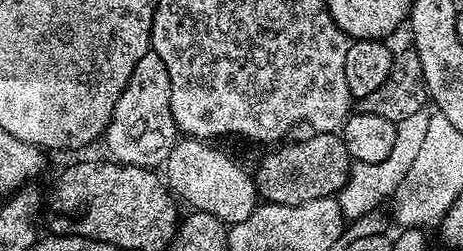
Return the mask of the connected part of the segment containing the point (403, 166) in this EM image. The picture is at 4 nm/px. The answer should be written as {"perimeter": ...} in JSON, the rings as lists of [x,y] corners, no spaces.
{"perimeter":[[[425,108],[411,114],[410,117],[396,121],[395,129],[393,129],[395,141],[387,158],[379,163],[371,163],[368,160],[362,160],[359,163],[356,161],[350,167],[348,180],[337,195],[341,212],[344,213],[346,219],[361,218],[393,196],[399,183],[403,182],[404,175],[411,170],[412,163],[419,155],[421,143],[424,143],[424,139],[427,138],[431,116],[432,113]]]}

